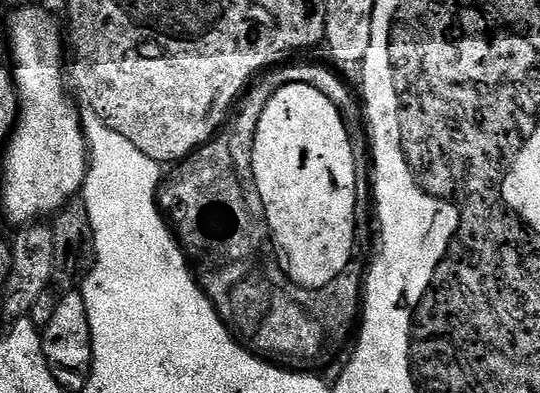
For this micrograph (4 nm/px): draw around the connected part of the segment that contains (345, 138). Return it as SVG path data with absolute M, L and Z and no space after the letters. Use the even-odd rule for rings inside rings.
M288 84L284 88L280 88L276 92L276 96L272 96L272 100L268 100L268 104L258 121L254 151L252 152L252 172L256 180L256 188L260 192L260 200L264 200L264 212L270 225L273 242L284 255L284 262L288 267L291 281L295 282L297 286L304 287L305 290L325 290L328 284L332 284L336 279L341 278L342 273L346 271L348 264L355 257L354 213L358 210L358 174L360 174L346 125L338 109L332 104L332 100L328 100L328 96L324 96L324 92L320 92L308 84Z

